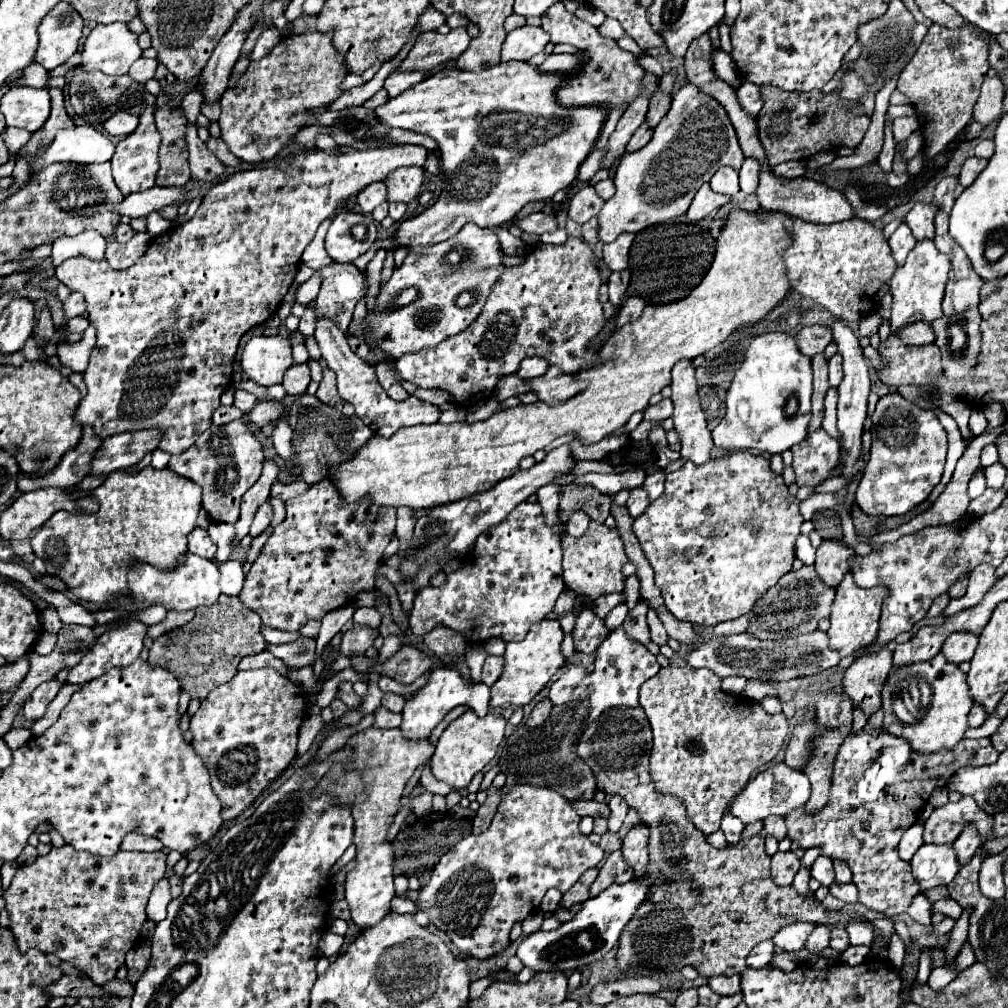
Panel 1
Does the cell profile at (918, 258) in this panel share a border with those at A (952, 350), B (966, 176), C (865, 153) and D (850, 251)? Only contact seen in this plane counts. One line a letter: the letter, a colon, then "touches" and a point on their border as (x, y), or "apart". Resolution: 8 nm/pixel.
A: touches (946, 280)
B: apart
C: apart
D: touches (890, 279)

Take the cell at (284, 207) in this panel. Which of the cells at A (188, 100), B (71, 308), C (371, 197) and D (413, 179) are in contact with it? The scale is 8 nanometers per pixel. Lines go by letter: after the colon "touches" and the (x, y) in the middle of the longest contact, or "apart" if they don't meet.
A: apart
B: touches (84, 299)
C: touches (366, 186)
D: touches (402, 167)

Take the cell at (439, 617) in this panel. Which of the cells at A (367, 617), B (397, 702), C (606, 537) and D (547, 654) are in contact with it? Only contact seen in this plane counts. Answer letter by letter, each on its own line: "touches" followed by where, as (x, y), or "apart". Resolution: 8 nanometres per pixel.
A: apart
B: apart
C: touches (562, 560)
D: touches (527, 633)

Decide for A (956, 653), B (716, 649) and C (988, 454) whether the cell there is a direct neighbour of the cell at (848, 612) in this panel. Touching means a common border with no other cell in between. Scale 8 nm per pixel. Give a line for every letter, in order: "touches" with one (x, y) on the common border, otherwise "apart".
A: apart
B: touches (831, 647)
C: apart

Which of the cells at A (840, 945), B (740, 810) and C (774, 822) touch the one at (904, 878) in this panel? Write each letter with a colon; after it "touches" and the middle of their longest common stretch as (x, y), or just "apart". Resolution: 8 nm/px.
A: apart
B: touches (794, 810)
C: touches (786, 826)

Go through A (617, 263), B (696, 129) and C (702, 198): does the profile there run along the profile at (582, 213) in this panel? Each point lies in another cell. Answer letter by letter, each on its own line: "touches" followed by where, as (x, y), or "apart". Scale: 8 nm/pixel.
A: apart
B: touches (600, 208)
C: apart

